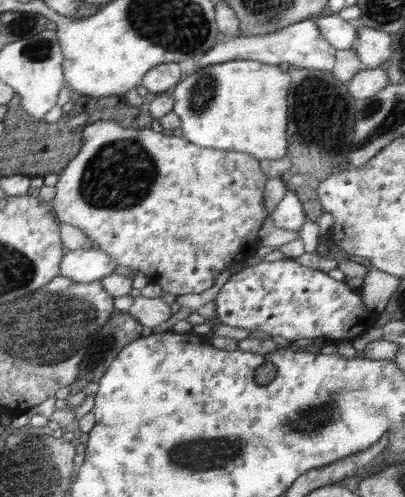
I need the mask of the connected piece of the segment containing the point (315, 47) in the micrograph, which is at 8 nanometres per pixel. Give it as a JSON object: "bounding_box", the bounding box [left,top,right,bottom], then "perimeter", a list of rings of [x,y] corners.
{"bounding_box":[200,19,338,70],"perimeter":[[[305,19],[302,22],[294,23],[293,26],[275,31],[261,37],[236,37],[231,39],[222,38],[210,51],[201,57],[200,65],[215,65],[232,60],[254,60],[263,64],[279,66],[281,63],[288,63],[297,68],[329,70],[335,64],[336,52],[338,49],[329,45],[328,41],[321,35],[315,25],[315,20]]]}

